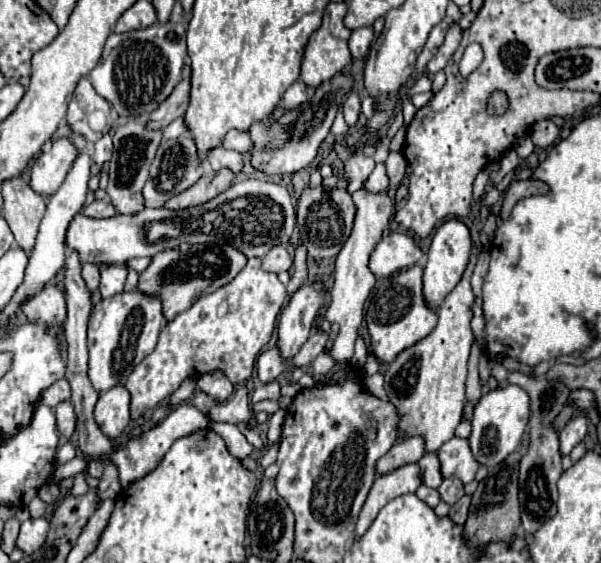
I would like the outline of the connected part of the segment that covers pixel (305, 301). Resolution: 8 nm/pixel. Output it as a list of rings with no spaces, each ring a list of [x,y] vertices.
[[[319,278],[311,284],[301,286],[291,298],[289,304],[283,308],[279,316],[279,342],[281,356],[291,360],[315,324],[315,318],[323,306],[325,298],[325,282]]]

